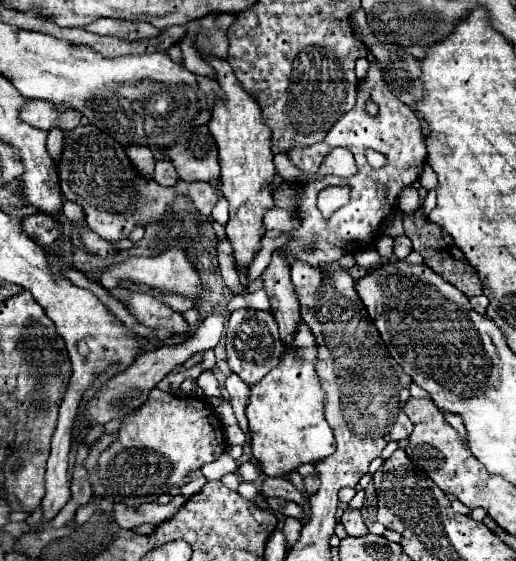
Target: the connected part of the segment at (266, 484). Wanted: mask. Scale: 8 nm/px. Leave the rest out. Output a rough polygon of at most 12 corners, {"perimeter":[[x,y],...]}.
{"perimeter":[[286,477],[260,481],[264,497],[282,497],[298,505],[308,499]]}

